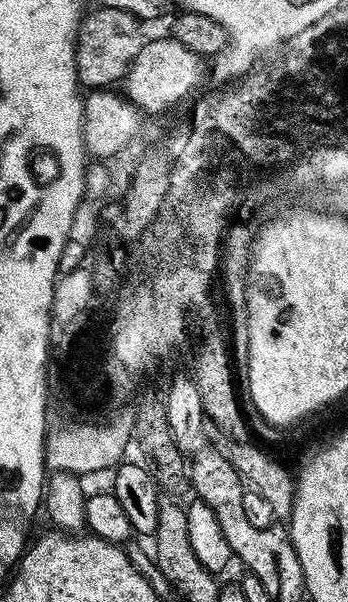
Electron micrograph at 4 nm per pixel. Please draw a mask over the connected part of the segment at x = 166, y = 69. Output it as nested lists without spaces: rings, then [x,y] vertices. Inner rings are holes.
[[[172,36],[146,40],[123,78],[124,96],[146,114],[165,113],[168,109],[175,108],[180,101],[187,100],[200,87],[201,65],[203,59],[195,55],[195,51],[183,47],[183,43],[173,40]]]

